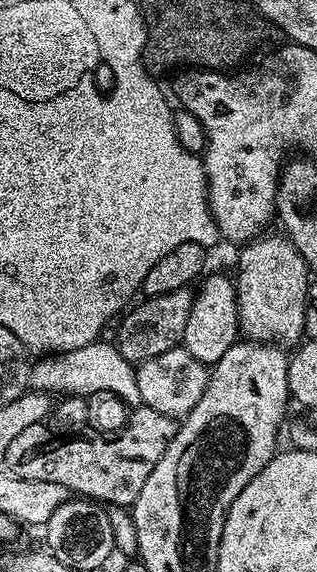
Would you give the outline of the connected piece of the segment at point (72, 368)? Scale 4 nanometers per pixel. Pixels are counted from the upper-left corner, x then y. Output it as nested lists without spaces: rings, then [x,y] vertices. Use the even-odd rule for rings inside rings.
[[[100,340],[88,347],[76,347],[76,351],[39,356],[30,367],[30,389],[51,395],[89,395],[96,391],[112,391],[112,395],[120,395],[127,407],[142,404],[135,366],[120,355],[117,344]]]

